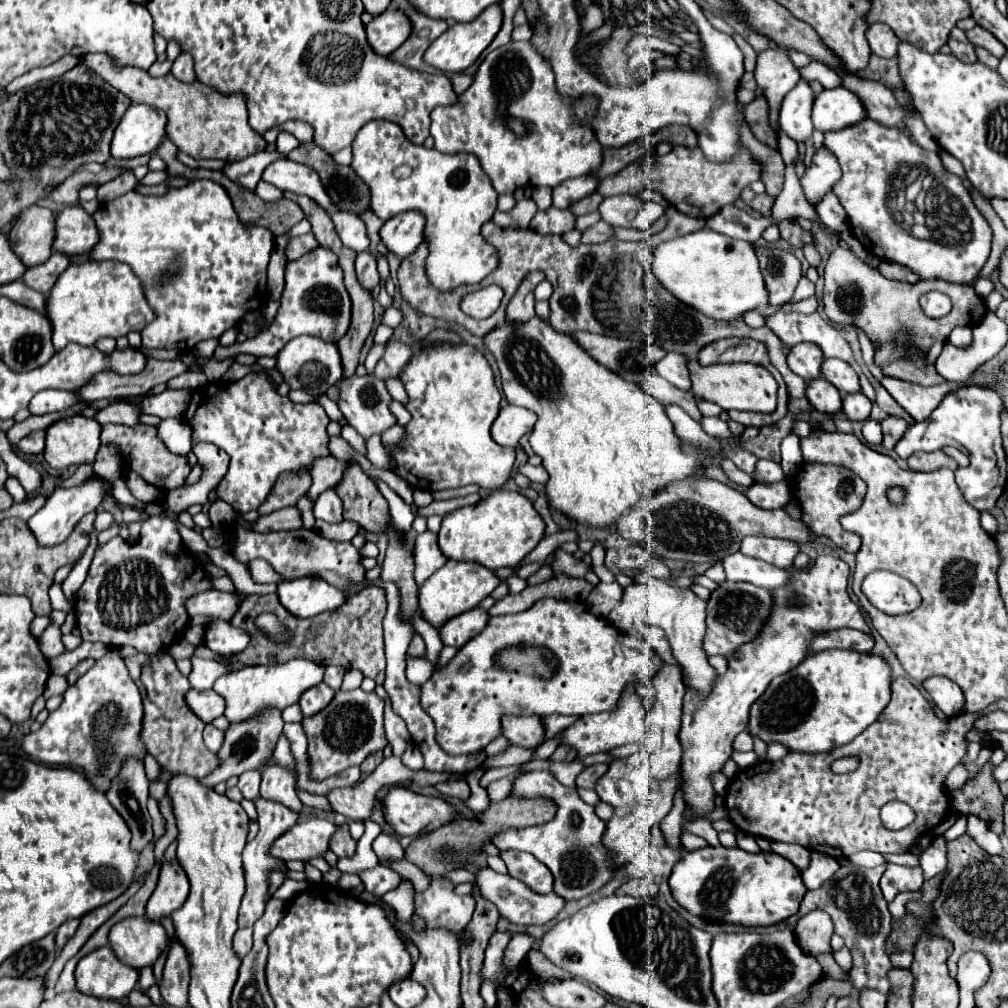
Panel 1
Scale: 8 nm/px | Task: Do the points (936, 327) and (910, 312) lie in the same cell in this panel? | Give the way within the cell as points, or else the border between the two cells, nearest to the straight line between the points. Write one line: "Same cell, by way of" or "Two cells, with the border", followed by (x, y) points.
Same cell, by way of (923, 321)

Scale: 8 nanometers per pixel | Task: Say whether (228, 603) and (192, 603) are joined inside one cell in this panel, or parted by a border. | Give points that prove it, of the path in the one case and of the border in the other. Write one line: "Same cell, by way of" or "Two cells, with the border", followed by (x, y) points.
Same cell, by way of (208, 610)

